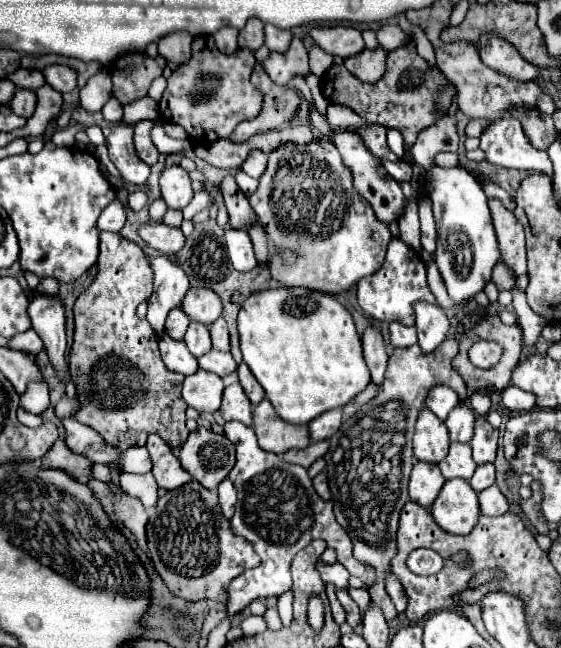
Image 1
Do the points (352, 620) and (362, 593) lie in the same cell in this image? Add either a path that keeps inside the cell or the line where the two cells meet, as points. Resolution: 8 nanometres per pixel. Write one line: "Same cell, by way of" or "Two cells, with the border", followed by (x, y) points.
Two cells, with the border (347, 588), (350, 597), (352, 598), (352, 600), (354, 600), (354, 602), (356, 602), (360, 610), (362, 610), (363, 612)

